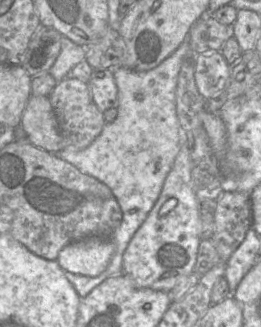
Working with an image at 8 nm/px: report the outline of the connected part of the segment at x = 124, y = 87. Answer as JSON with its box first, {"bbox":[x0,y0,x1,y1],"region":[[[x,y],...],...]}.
{"bbox":[53,39,194,298],"region":[[[186,39],[171,55],[153,69],[136,71],[126,66],[115,68],[114,77],[118,88],[118,115],[110,123],[106,123],[100,135],[86,148],[80,150],[60,150],[53,152],[74,165],[81,172],[95,177],[105,183],[115,195],[123,213],[122,222],[110,238],[116,246],[116,251],[109,266],[98,276],[86,276],[65,271],[66,278],[83,298],[92,289],[107,278],[123,273],[123,254],[131,238],[147,218],[162,191],[165,179],[172,168],[174,160],[181,148],[181,126],[176,113],[176,87],[178,75],[183,62],[194,58],[188,39]]]}

